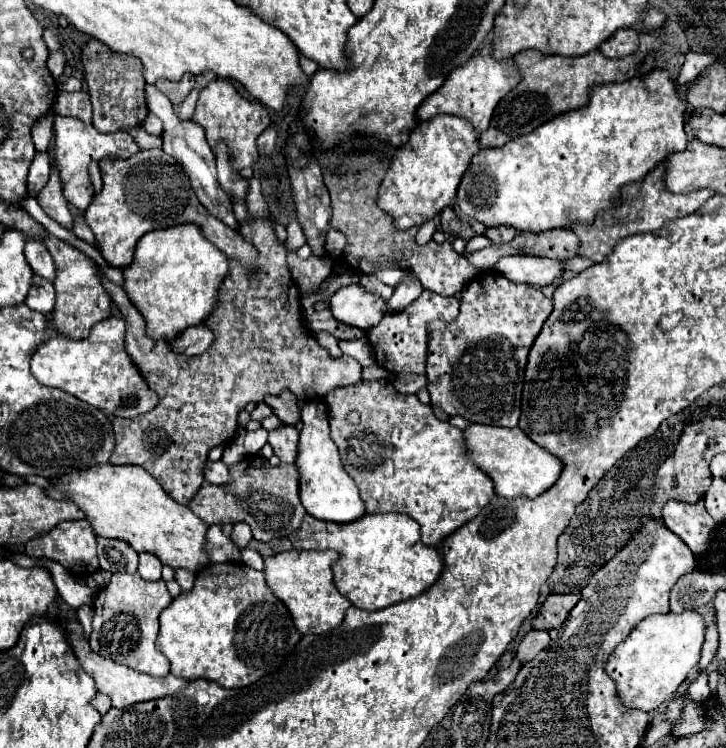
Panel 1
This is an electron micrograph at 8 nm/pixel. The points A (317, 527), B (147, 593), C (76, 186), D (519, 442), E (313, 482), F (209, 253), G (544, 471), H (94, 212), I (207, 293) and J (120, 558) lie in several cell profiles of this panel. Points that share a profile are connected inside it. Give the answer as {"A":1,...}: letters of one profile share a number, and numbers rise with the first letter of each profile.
{"A":1,"B":2,"C":3,"D":4,"E":5,"F":6,"G":4,"H":7,"I":6,"J":8}

